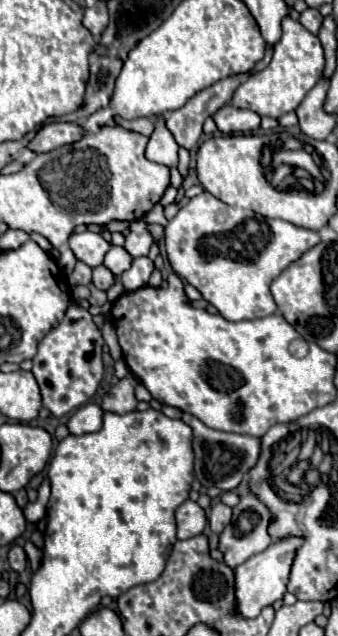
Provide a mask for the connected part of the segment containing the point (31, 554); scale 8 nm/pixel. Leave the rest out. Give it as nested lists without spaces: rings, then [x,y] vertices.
[[[28,540],[26,542],[26,546],[24,546],[24,550],[26,550],[26,554],[28,554],[28,560],[30,560],[30,564],[32,564],[32,570],[38,570],[38,566],[40,566],[40,556],[42,556],[42,552]]]

